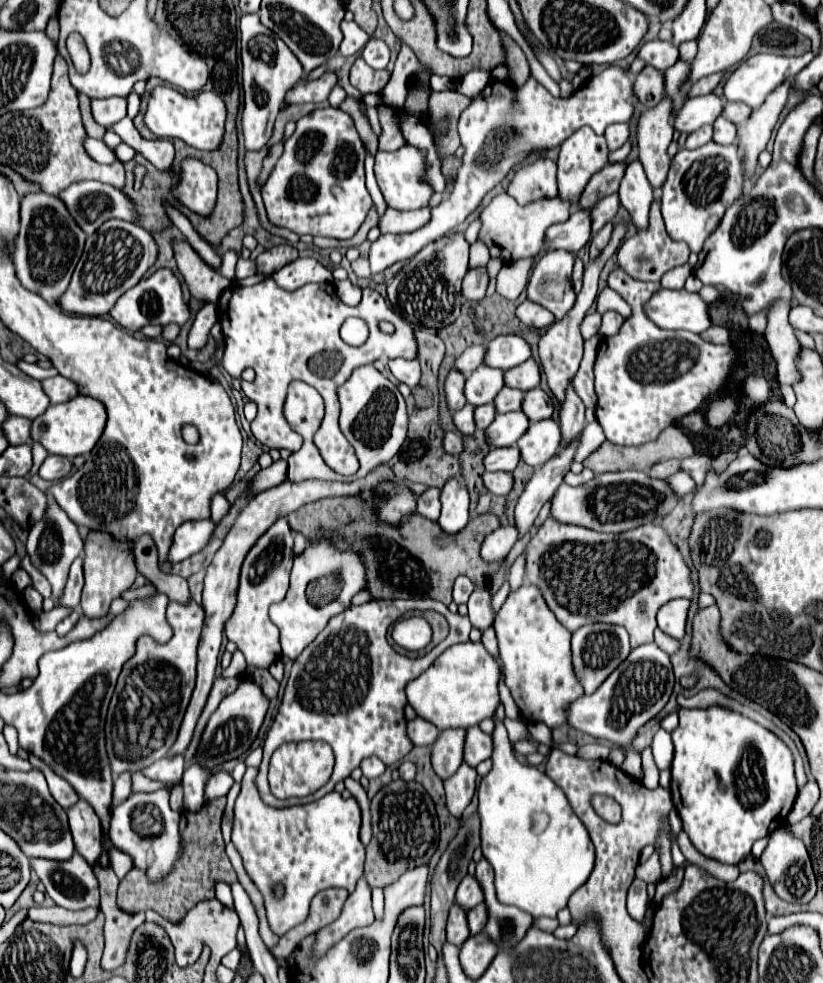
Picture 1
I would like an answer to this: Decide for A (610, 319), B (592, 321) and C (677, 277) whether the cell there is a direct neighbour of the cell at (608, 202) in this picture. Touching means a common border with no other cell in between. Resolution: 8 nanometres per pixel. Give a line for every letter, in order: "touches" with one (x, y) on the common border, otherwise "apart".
A: apart
B: apart
C: apart

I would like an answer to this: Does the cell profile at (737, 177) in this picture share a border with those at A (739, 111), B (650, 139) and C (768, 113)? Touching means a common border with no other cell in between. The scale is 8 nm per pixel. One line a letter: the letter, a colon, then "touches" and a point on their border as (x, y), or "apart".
A: apart
B: touches (666, 176)
C: touches (744, 161)

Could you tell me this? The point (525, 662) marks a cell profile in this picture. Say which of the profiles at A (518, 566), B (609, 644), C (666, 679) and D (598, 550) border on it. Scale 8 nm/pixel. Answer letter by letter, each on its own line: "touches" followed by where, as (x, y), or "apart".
A: touches (517, 587)
B: touches (573, 666)
C: touches (569, 707)
D: touches (548, 606)

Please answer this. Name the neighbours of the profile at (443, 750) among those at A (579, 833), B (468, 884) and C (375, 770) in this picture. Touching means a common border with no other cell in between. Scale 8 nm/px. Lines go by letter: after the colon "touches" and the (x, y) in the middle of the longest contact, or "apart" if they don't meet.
A: apart
B: apart
C: apart

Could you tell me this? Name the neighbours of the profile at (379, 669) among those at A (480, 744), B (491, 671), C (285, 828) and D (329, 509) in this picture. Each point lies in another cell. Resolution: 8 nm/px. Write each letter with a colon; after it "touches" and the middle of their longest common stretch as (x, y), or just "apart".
A: apart
B: touches (431, 665)
C: touches (286, 806)
D: touches (382, 598)

